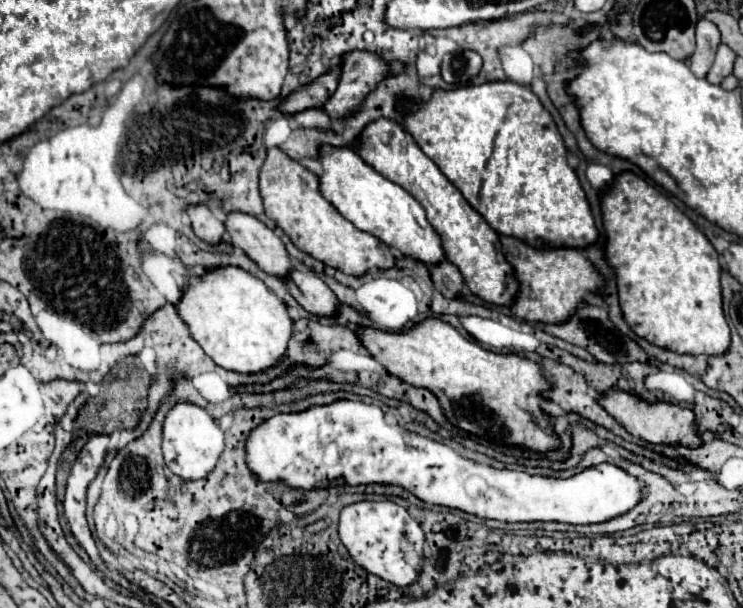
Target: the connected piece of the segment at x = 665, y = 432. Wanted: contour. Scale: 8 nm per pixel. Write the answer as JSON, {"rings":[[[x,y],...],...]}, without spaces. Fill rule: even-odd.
{"rings":[[[607,390],[607,394],[601,394],[597,402],[635,438],[655,442],[655,444],[685,444],[685,446],[699,446],[701,436],[691,428],[691,422],[695,414],[689,408],[683,408],[679,404],[671,402],[647,402],[639,398],[637,394],[627,394],[625,390]]]}

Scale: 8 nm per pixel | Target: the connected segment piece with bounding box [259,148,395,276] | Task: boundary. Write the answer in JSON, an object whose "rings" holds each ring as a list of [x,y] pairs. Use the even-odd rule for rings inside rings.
{"rings":[[[279,148],[267,150],[263,170],[259,170],[259,192],[265,214],[291,238],[299,250],[311,254],[323,264],[353,276],[359,276],[369,268],[387,270],[395,264],[393,252],[379,238],[355,228],[347,218],[343,218],[337,208],[319,194],[319,178],[297,160],[291,160]]]}

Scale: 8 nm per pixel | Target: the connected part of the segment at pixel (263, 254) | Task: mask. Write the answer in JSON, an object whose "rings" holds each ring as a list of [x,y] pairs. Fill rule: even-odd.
{"rings":[[[227,212],[225,230],[231,238],[231,244],[241,248],[267,274],[287,276],[293,268],[279,236],[255,216],[243,212]]]}

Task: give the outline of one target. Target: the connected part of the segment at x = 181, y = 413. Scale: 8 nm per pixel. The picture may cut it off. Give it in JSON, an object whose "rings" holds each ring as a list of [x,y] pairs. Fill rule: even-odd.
{"rings":[[[177,402],[163,420],[163,456],[167,468],[183,480],[197,480],[207,476],[223,450],[223,430],[213,416],[197,404]]]}

